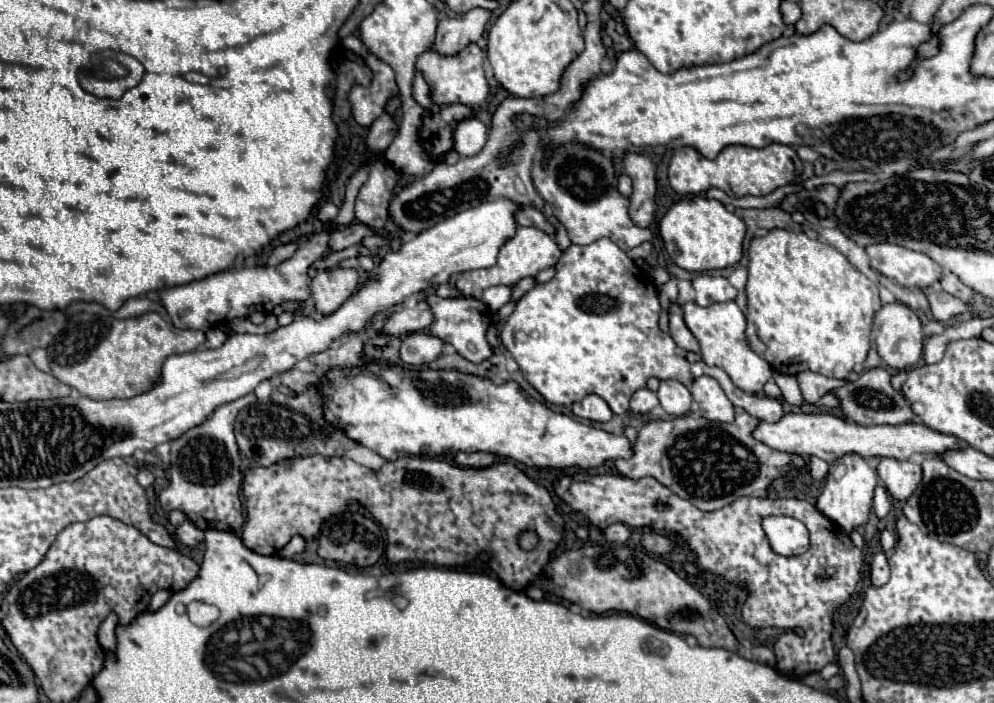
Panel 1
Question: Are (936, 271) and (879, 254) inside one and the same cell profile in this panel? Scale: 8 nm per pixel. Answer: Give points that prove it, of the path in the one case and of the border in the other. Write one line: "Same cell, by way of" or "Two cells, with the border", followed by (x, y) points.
Same cell, by way of (908, 257)

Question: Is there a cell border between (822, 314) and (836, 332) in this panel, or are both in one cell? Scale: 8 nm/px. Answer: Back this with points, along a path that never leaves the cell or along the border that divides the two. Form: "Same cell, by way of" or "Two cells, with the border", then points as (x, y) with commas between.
Same cell, by way of (831, 334)

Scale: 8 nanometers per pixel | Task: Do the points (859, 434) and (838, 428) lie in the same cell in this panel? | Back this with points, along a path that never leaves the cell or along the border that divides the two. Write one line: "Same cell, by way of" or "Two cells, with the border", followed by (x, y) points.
Same cell, by way of (849, 433)

